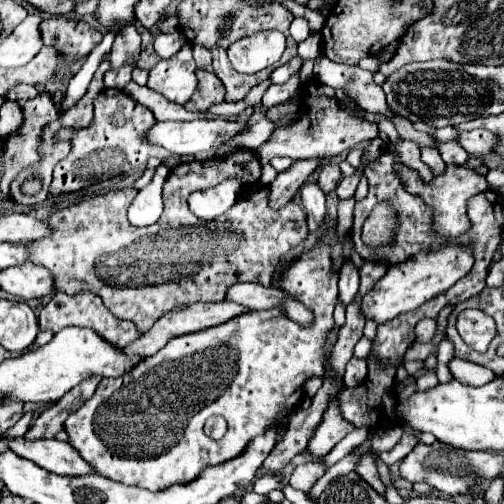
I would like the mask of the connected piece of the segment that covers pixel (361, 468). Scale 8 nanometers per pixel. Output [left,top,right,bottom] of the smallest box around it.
[357,456,385,494]

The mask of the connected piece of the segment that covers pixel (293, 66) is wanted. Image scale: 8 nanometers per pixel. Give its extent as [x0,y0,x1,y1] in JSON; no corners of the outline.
[269,56,303,84]

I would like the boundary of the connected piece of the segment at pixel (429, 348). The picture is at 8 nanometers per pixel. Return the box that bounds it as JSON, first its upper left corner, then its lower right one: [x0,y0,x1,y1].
[405,342,437,362]

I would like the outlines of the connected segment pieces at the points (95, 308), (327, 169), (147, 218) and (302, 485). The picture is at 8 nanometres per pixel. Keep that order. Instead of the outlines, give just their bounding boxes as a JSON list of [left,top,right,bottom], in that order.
[[39,292,139,346],[317,162,341,194],[129,164,169,226],[289,458,327,492]]

